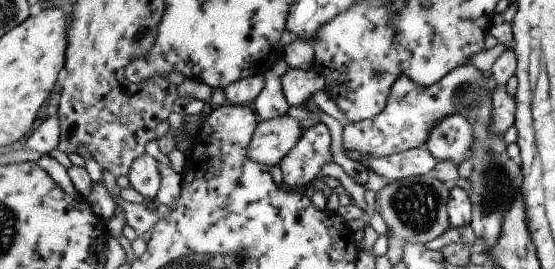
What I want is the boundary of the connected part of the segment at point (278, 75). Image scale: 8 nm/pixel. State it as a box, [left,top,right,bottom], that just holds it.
[252,60,291,120]

